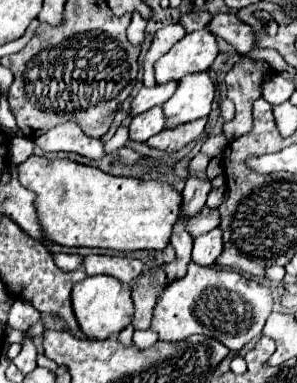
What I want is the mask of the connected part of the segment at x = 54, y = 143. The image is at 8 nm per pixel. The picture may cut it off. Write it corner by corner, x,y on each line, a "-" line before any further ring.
74,122
58,124
56,128
38,136
34,142
44,152
74,152
84,158
104,156
104,142
82,134
80,126
76,126

